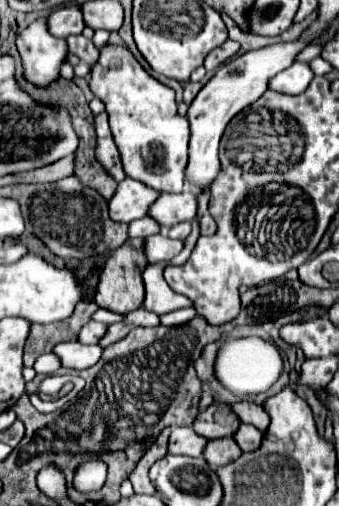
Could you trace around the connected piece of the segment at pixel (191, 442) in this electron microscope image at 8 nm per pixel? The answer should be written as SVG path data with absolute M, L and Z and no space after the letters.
M174 427L172 435L168 439L168 453L200 457L204 443L206 443L206 439L196 435L190 427Z

